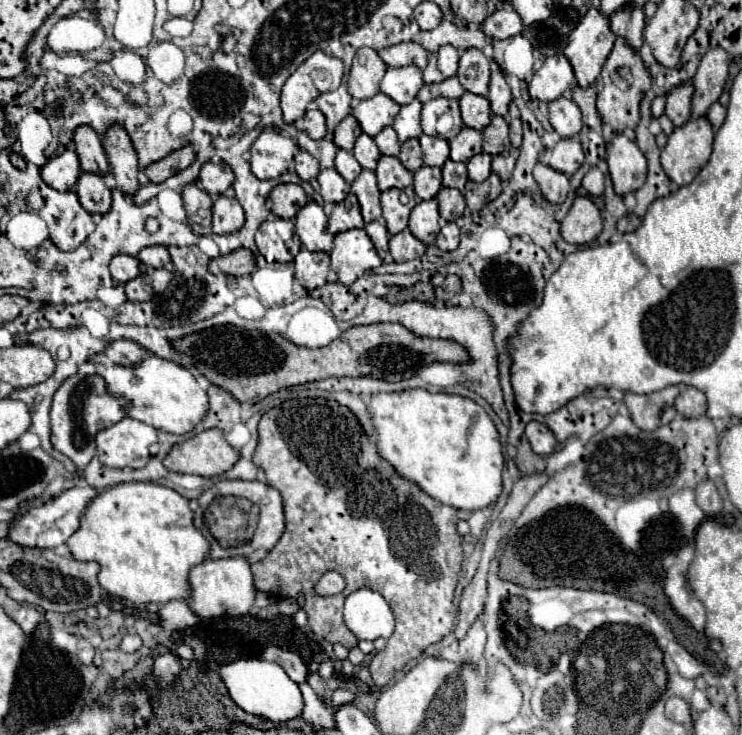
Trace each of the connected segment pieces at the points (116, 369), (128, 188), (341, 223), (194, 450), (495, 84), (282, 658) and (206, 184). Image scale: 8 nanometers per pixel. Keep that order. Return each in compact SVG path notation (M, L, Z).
M146 355L138 365L132 367L124 365L104 367L102 363L94 363L94 367L96 373L106 381L106 389L110 391L110 395L122 397L128 403L126 415L142 423L148 423L158 431L174 435L190 433L208 409L206 391L198 385L194 375L186 367L174 361L166 361L156 355Z
M112 123L102 139L102 147L106 151L110 173L116 179L116 187L132 195L138 189L138 155L134 151L130 135L126 135L126 129L120 123Z
M350 193L342 203L336 203L330 217L328 217L328 231L330 233L342 233L354 227L364 227L362 215L360 215L360 203L354 193Z
M206 429L174 445L164 457L164 467L174 473L216 477L238 461L238 451L230 447L220 429Z
M492 71L492 75L490 75L488 101L490 101L492 113L502 115L502 117L508 113L508 105L512 101L512 93L510 93L510 85L506 83L506 79L504 79L504 75L500 71Z
M268 645L262 649L262 659L266 661L274 661L278 665L282 665L282 669L288 673L288 677L296 683L306 683L306 675L308 675L308 669L304 665L304 661L300 659L298 653L292 653L292 651L284 651L276 645Z
M206 161L200 169L200 185L212 197L222 195L234 181L234 173L226 163L212 163Z

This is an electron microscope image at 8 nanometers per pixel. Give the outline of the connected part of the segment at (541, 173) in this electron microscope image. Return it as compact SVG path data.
M538 163L534 167L534 179L542 189L542 195L550 201L550 203L562 203L568 195L570 183L568 177L560 171L554 171L552 167L546 167L542 163Z

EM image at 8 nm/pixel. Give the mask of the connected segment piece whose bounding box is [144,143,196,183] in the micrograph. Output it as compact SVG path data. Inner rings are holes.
M188 143L188 145L180 147L178 151L172 151L170 155L166 155L164 159L148 165L148 167L144 169L144 173L148 175L148 179L150 179L152 183L162 183L164 179L172 177L174 173L186 169L186 167L194 161L194 157L196 157L194 147Z

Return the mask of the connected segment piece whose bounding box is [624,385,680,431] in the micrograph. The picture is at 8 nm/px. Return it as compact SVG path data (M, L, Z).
M666 387L662 391L654 391L654 393L648 393L648 395L636 395L636 393L626 393L624 395L624 405L628 407L630 411L630 417L632 421L644 429L644 431L654 431L658 429L660 425L660 415L666 407L666 401L668 405L674 403L676 395L678 395L678 387Z

